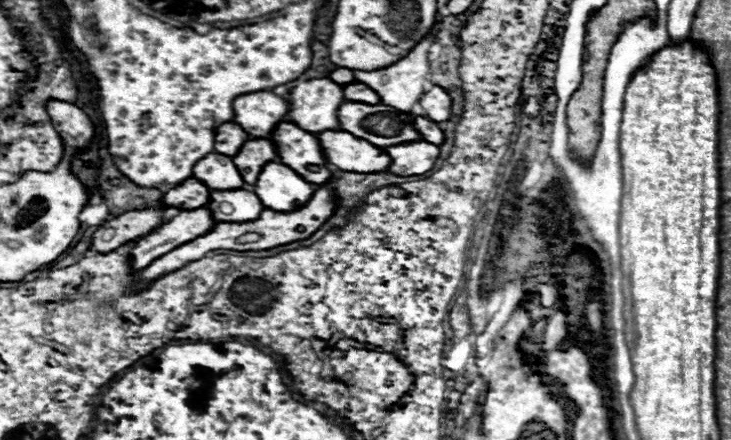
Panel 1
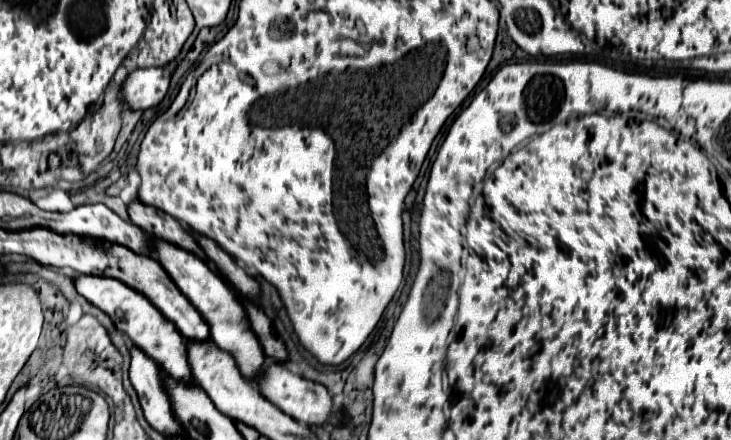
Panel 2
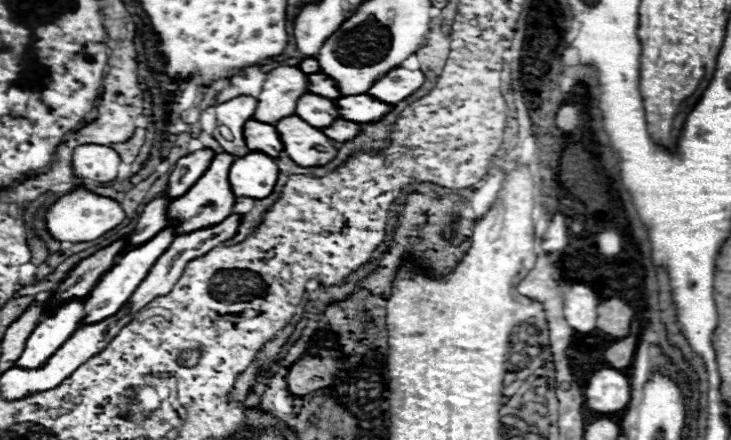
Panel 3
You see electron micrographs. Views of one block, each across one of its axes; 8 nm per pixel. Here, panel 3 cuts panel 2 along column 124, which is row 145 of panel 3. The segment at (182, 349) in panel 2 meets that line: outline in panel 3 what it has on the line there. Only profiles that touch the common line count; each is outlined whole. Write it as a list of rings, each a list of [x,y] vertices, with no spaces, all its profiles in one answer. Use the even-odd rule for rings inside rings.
[[[288,116],[276,122],[276,130],[284,140],[284,152],[304,168],[324,166],[336,158],[338,150],[332,140],[318,128],[298,116]]]

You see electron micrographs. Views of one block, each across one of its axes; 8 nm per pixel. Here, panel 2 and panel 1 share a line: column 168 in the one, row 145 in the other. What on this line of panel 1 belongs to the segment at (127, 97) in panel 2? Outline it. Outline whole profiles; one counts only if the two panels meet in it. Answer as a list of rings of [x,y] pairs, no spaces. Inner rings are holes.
[[[48,100],[46,112],[52,120],[52,126],[60,134],[66,154],[74,152],[76,148],[82,148],[90,142],[94,136],[94,128],[90,118],[74,104],[60,102],[60,100]]]

